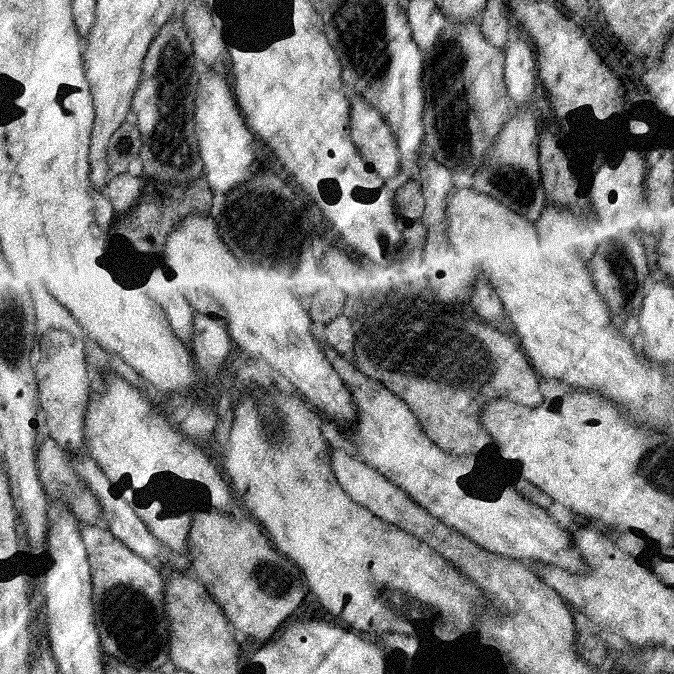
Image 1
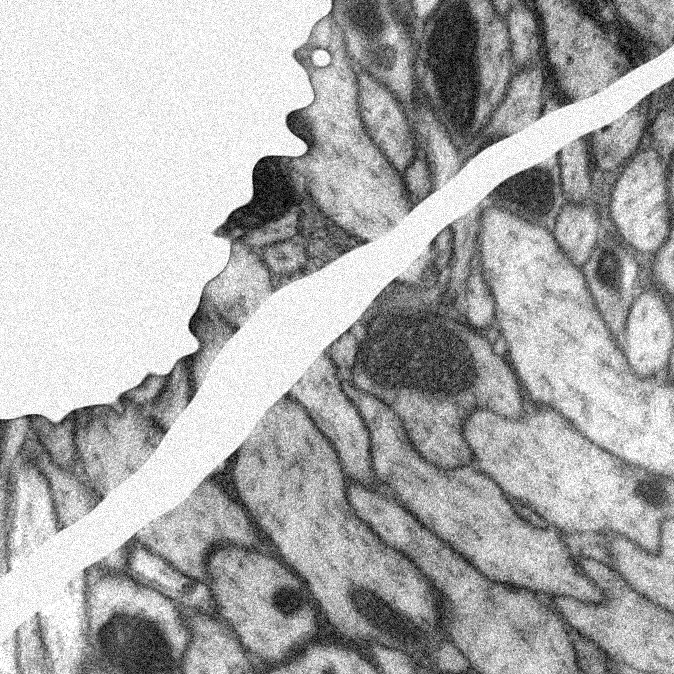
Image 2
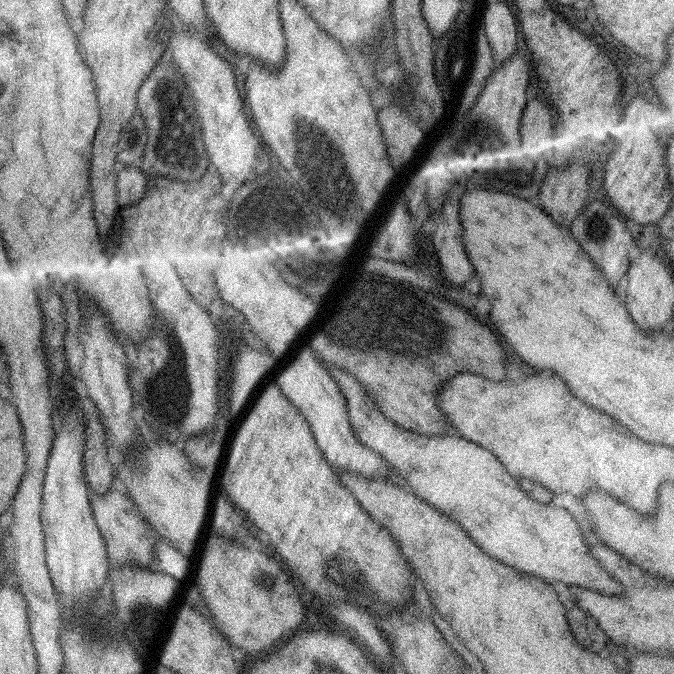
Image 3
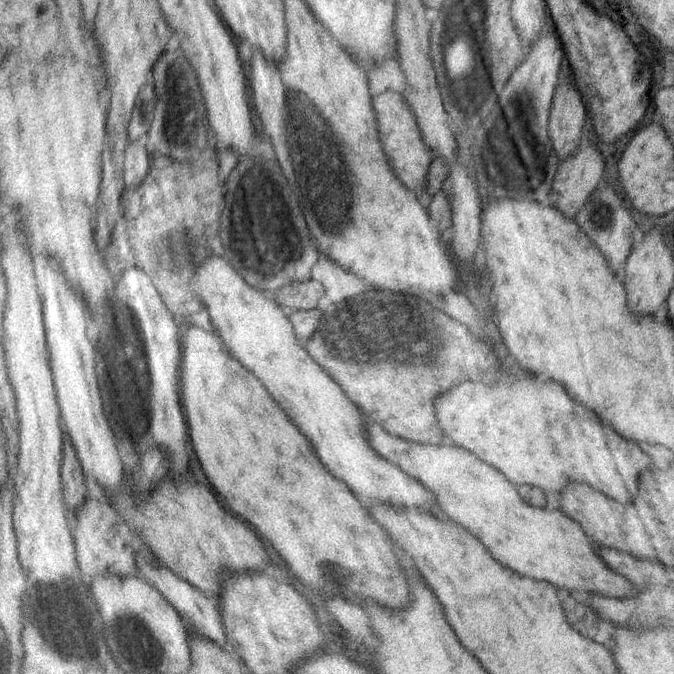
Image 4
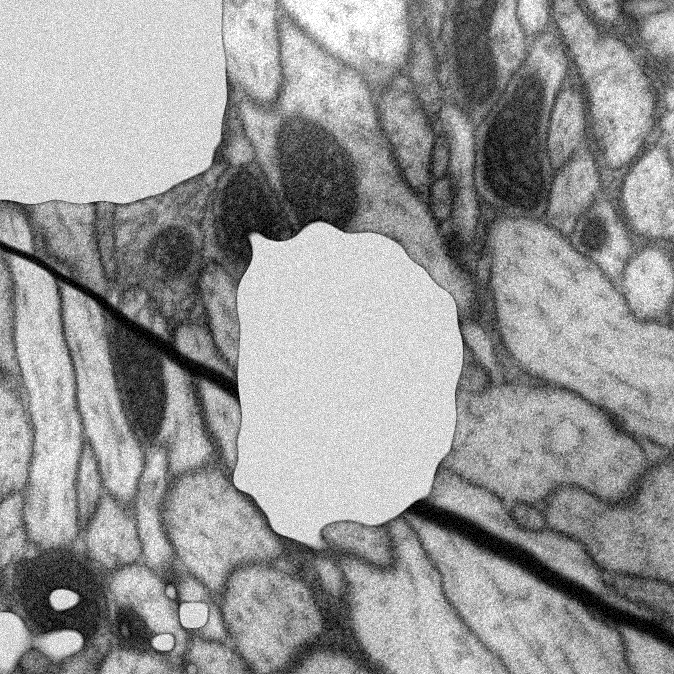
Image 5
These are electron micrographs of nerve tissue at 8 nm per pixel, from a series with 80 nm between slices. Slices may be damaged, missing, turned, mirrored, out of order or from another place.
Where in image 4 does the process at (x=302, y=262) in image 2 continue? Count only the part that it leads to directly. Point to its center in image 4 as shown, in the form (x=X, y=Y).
(x=304, y=295)

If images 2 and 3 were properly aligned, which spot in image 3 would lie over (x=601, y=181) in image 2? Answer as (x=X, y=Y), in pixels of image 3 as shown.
(x=588, y=158)

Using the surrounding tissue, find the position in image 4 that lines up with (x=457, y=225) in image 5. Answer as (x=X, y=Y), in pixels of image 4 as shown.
(x=464, y=223)

